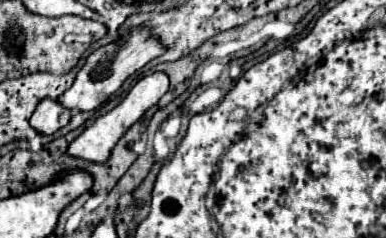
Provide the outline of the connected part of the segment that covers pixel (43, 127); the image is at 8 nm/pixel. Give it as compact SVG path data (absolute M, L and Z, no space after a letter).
M44 98L38 108L34 110L32 118L30 118L30 126L44 136L54 134L56 130L60 130L62 126L66 126L70 122L70 112L56 100Z

